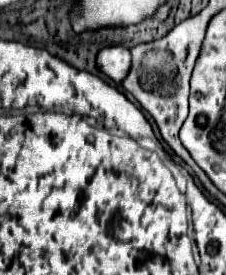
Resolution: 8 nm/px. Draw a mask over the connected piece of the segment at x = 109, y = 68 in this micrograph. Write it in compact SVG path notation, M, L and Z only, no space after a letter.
M110 46L110 48L104 48L98 52L96 64L110 80L120 84L128 76L128 70L132 66L132 56L130 56L128 48Z

